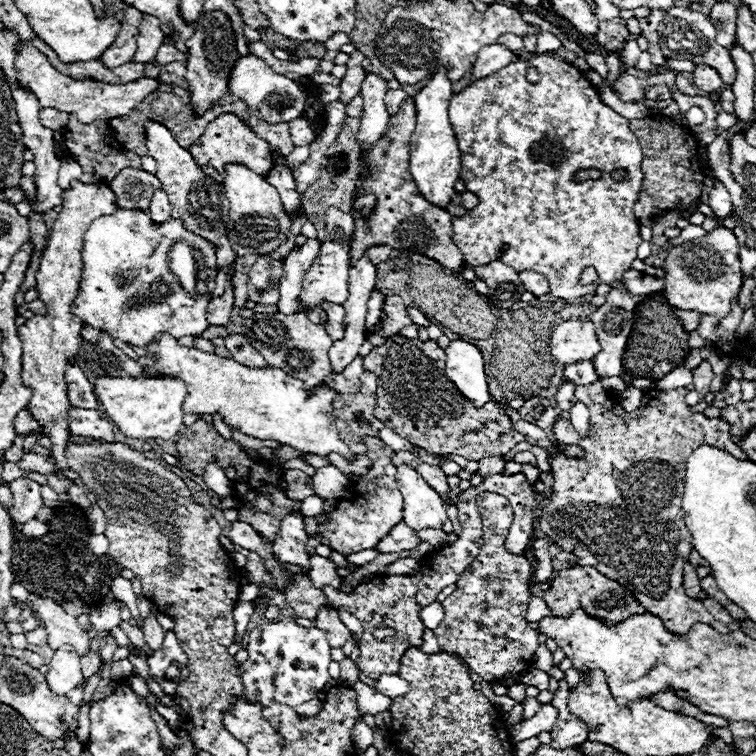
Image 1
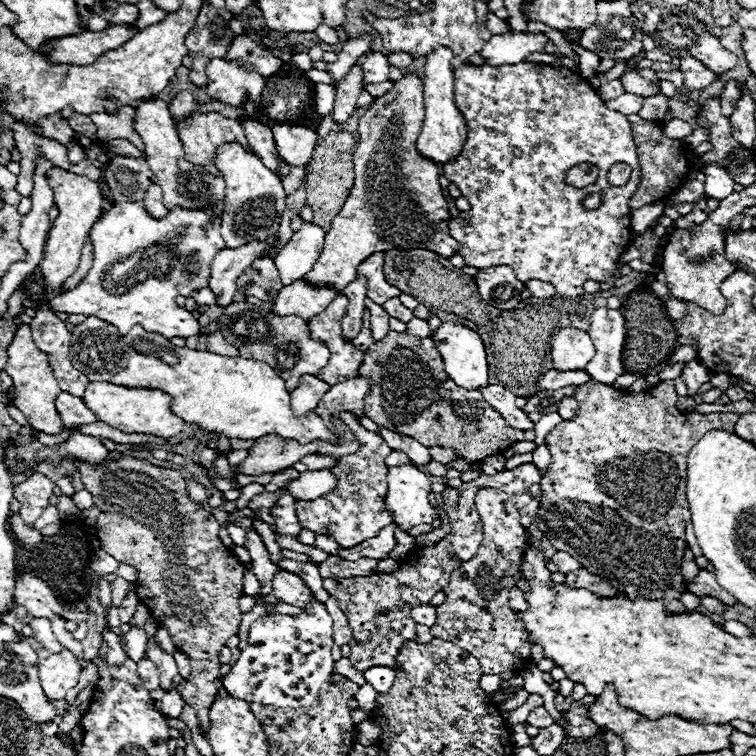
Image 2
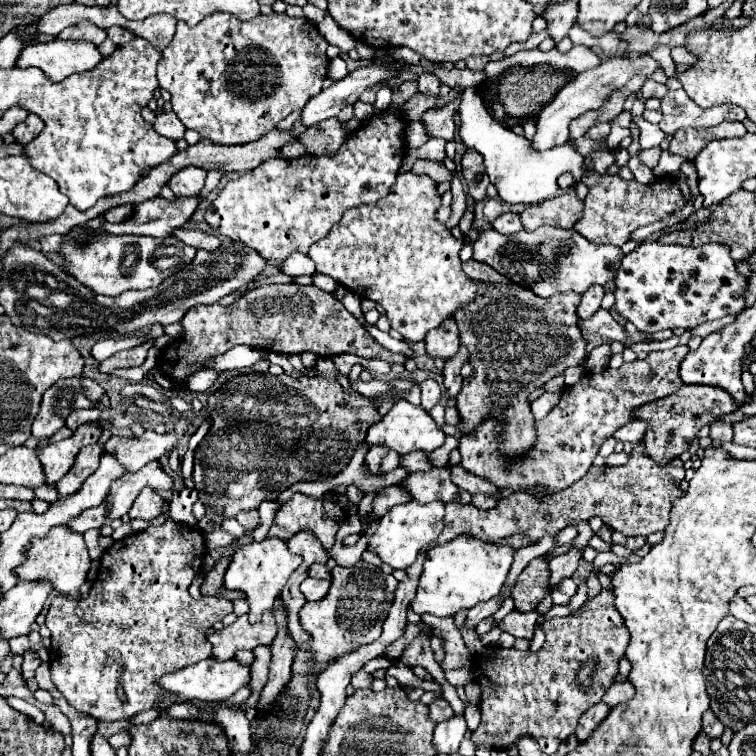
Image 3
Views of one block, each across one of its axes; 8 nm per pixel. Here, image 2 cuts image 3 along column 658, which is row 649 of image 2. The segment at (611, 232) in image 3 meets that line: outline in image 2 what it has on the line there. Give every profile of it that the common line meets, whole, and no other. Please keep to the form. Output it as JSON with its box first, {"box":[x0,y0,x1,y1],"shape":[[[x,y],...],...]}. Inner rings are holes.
{"box":[74,456,244,732],"shape":[[[124,456],[124,458],[120,458],[120,460],[104,460],[102,464],[88,464],[88,462],[74,462],[74,464],[76,464],[76,468],[78,468],[80,476],[82,476],[82,482],[84,482],[86,490],[94,496],[94,504],[96,504],[96,506],[100,508],[100,512],[102,512],[102,514],[98,516],[98,522],[96,522],[96,534],[98,534],[98,540],[100,540],[100,548],[102,548],[104,552],[108,552],[110,556],[114,556],[118,562],[124,562],[124,564],[130,564],[130,566],[136,568],[136,572],[138,572],[138,578],[136,578],[136,582],[138,582],[138,584],[136,584],[138,600],[150,610],[150,614],[152,614],[152,618],[156,620],[156,624],[162,626],[162,628],[166,628],[166,630],[170,632],[170,638],[172,638],[172,642],[176,644],[176,648],[182,650],[182,652],[190,658],[192,672],[190,672],[190,676],[188,676],[188,682],[186,682],[184,688],[180,690],[180,694],[182,694],[182,700],[184,700],[186,704],[190,704],[190,706],[196,710],[198,722],[200,722],[200,732],[204,732],[204,728],[210,724],[210,722],[208,722],[210,704],[214,702],[214,696],[216,696],[216,692],[218,692],[218,688],[216,688],[214,682],[222,678],[222,676],[220,676],[220,670],[218,670],[218,668],[220,668],[218,652],[226,646],[226,640],[228,640],[230,636],[238,634],[240,622],[242,622],[242,612],[240,612],[240,608],[238,608],[238,600],[244,596],[244,562],[240,562],[240,560],[232,554],[232,550],[222,544],[222,540],[220,540],[220,536],[218,536],[218,532],[220,532],[220,522],[218,522],[208,510],[204,510],[200,504],[196,504],[196,502],[192,502],[192,500],[188,498],[186,480],[184,480],[184,476],[182,476],[178,470],[160,468],[160,466],[154,466],[154,464],[146,462],[146,460],[134,460],[134,458],[130,458],[130,456]]]}

